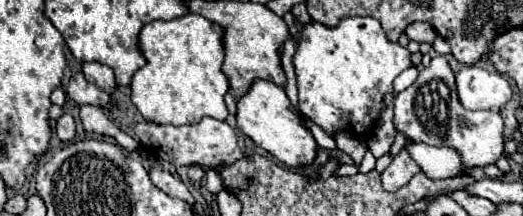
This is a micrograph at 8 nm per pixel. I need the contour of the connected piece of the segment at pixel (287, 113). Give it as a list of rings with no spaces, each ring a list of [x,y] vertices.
[[[253,81],[249,93],[237,99],[237,127],[287,167],[311,165],[317,157],[313,133],[305,125],[303,117],[293,109],[285,89],[271,81]]]

